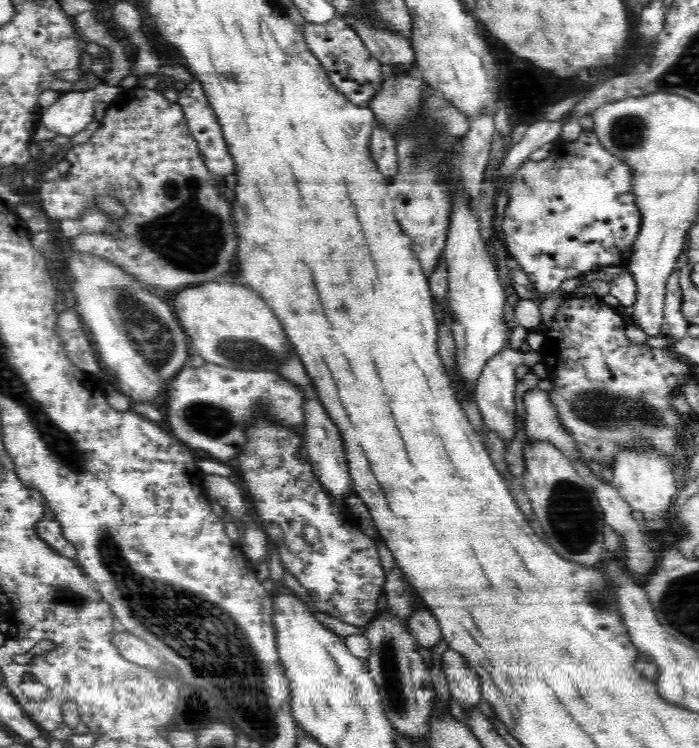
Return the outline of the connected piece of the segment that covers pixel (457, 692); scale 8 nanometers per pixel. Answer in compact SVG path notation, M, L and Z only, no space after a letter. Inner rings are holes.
M446 649L442 654L442 666L449 684L451 698L462 710L470 710L482 698L480 677L466 664L466 659L455 650Z

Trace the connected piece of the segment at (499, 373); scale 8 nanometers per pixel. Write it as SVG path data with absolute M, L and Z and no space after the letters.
M509 347L497 353L484 366L484 371L481 373L478 382L476 382L476 403L480 414L483 418L483 423L489 430L495 432L500 438L506 442L512 442L516 434L516 404L515 404L515 387L516 387L516 368L522 365L533 367L535 364L541 363L541 355L537 352L520 352L512 350Z

